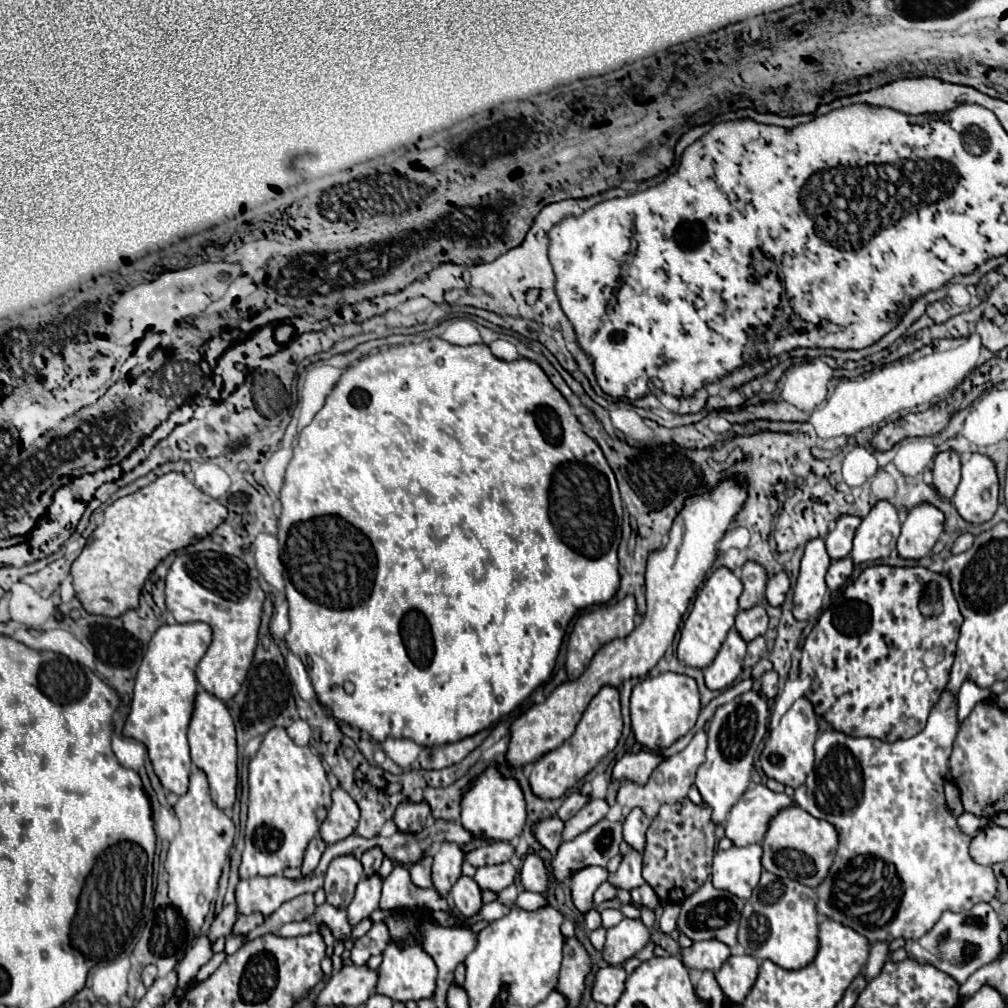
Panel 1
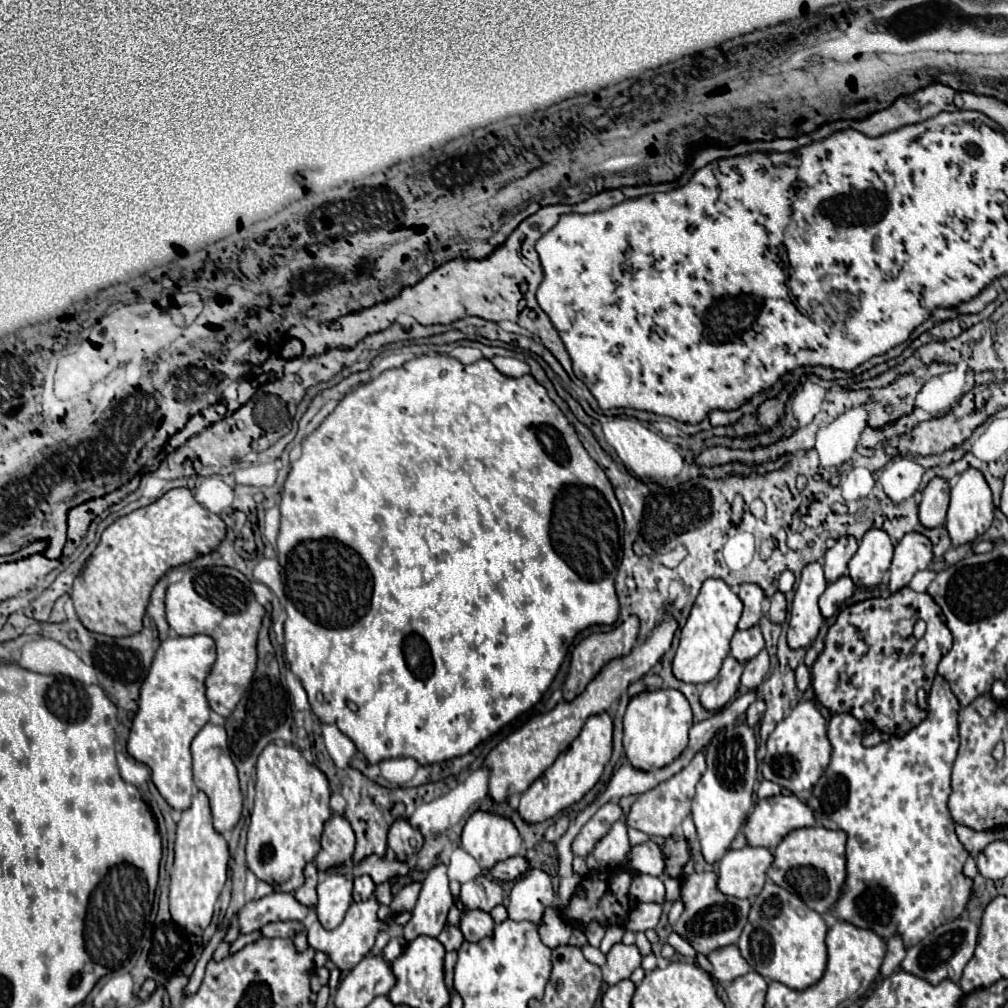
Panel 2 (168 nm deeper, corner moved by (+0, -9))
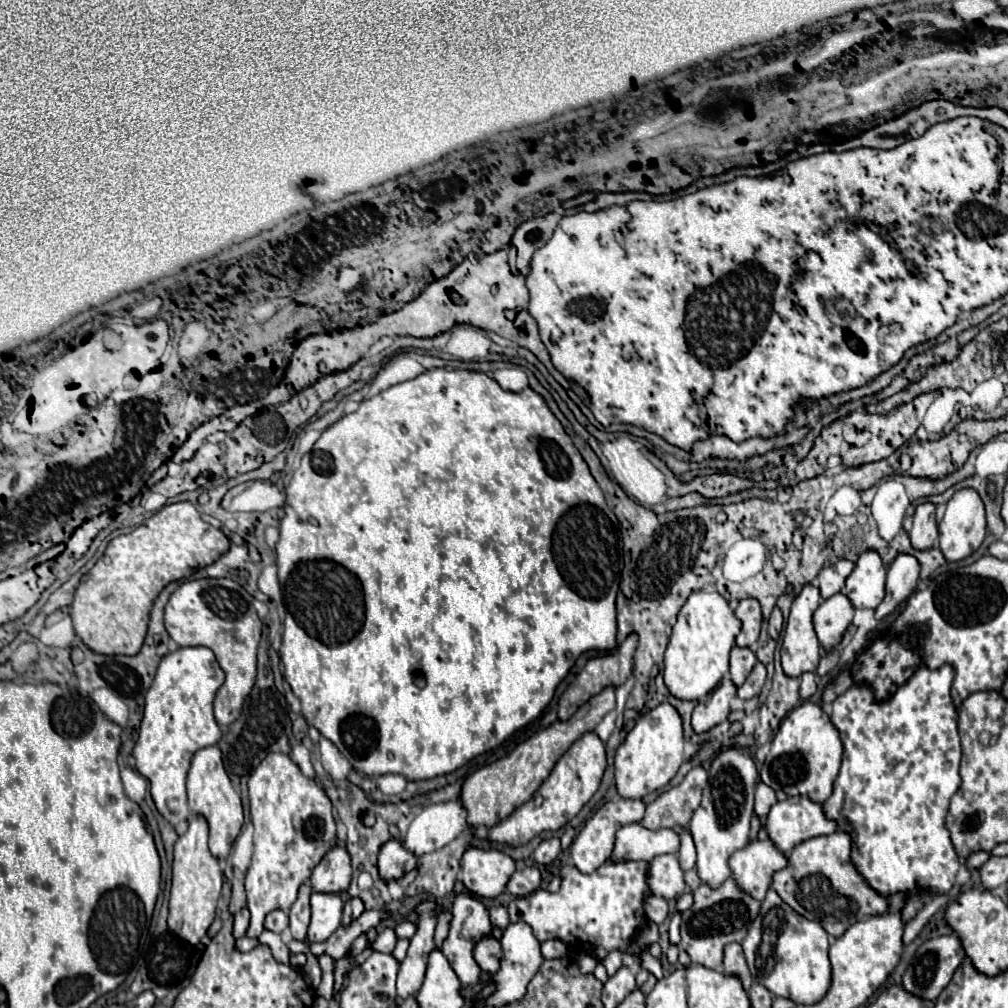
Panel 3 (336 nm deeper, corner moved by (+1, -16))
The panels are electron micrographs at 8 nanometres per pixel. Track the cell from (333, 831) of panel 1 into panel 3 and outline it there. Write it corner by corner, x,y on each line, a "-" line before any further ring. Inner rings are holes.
338,844
314,868
310,876
310,888
312,892
322,894
342,894
348,890
350,878
352,878
350,854
344,846

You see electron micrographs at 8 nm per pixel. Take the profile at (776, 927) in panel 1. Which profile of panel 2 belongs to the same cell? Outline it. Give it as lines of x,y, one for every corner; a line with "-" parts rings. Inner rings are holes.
767,881
751,905
749,921
739,937
737,947
743,959
759,975
771,981
779,981
791,989
805,989
817,983
825,971
825,935
827,925
819,913
809,909
793,893
787,893
787,889

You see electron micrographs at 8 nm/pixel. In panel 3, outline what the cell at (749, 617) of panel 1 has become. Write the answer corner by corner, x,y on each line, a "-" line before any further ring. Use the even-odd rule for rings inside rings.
734,646
730,652
730,680
734,686
742,686
746,676
750,674
752,666
756,664
756,656
750,648
738,648

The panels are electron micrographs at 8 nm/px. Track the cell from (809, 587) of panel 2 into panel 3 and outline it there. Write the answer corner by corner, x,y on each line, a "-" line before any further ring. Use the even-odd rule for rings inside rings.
806,584
804,590
794,598
792,602
792,610
788,616
788,624
784,628
784,638
782,638
782,650
780,650
780,658
782,658
782,670
786,672
786,676
790,678
800,678
804,672
814,672
818,668
818,660
820,660
820,642
816,638
814,626
812,626
812,614
814,610
820,606
822,596
820,590
814,588
812,584

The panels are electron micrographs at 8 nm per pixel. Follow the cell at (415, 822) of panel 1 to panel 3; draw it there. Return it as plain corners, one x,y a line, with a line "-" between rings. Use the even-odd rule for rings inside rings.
388,840
378,854
378,874
382,876
382,880
390,882
390,880
400,880
406,872
414,870
418,864
416,856
412,852
408,852
402,842
398,840

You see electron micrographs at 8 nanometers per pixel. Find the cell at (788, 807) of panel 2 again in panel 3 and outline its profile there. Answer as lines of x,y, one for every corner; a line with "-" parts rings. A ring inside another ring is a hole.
792,796
776,802
766,818
768,836
786,856
804,840
832,834
838,824
826,818
822,804
814,804
808,796

